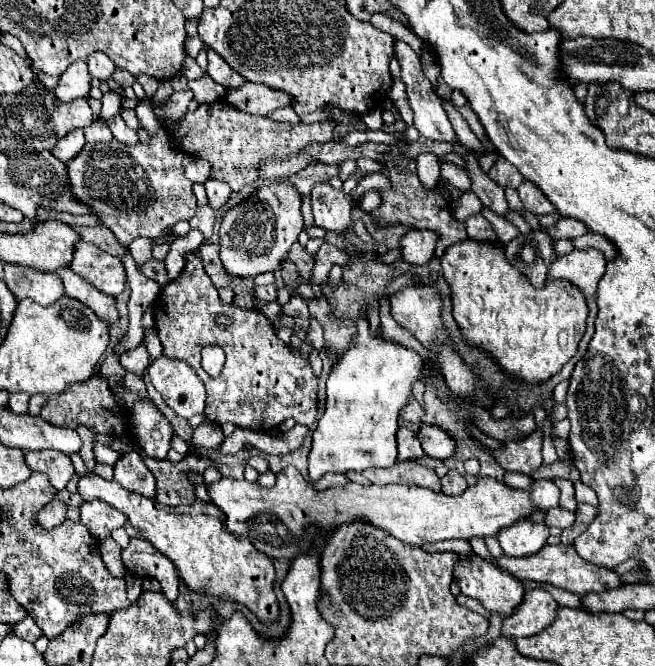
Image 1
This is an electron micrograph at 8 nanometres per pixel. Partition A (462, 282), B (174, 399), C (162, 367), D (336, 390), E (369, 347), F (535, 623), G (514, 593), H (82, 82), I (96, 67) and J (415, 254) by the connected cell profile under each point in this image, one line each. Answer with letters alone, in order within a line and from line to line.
A
B C
D E
F
G
H
I
J

